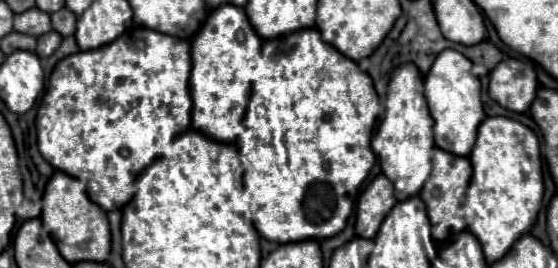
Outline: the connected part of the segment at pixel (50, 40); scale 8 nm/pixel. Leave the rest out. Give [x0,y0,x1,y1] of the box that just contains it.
[37,31,61,57]

